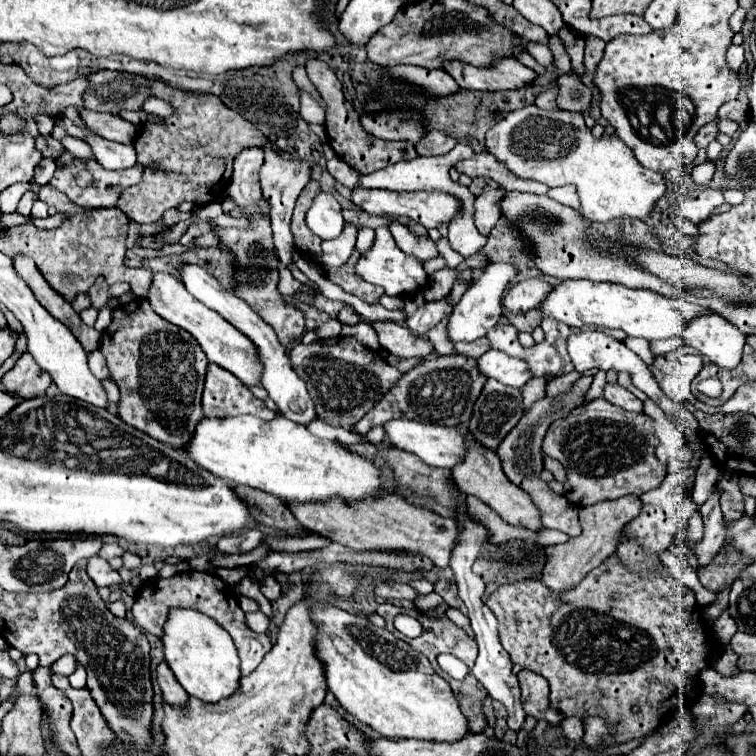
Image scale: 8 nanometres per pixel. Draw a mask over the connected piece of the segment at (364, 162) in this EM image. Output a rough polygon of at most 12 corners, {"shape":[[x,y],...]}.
{"shape":[[309,56],[329,144],[369,174],[417,158],[411,142],[367,134],[335,72]]}

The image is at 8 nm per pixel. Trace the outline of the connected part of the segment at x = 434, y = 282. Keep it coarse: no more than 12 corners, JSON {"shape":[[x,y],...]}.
{"shape":[[444,267],[429,276],[426,301],[450,293],[457,272]]}

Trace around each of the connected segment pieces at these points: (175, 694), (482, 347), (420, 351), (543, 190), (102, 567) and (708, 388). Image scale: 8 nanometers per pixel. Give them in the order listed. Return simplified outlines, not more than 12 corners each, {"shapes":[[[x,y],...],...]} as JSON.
{"shapes":[[[165,662],[157,666],[163,698],[171,706],[187,704],[187,692],[179,686]],[[487,338],[458,342],[459,354],[477,359],[491,348]],[[377,320],[379,346],[393,356],[433,354],[429,340],[397,322]],[[483,152],[455,166],[467,176],[485,176],[503,190],[547,194],[537,180],[515,176],[493,154]],[[99,556],[89,558],[87,574],[101,586],[119,585],[132,597],[136,588],[124,584],[117,570]],[[717,378],[699,384],[701,394],[715,398],[721,394]]]}

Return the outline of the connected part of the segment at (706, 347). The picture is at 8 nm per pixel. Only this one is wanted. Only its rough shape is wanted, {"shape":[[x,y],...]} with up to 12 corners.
{"shape":[[719,314],[683,338],[719,368],[741,362],[745,334]]}

